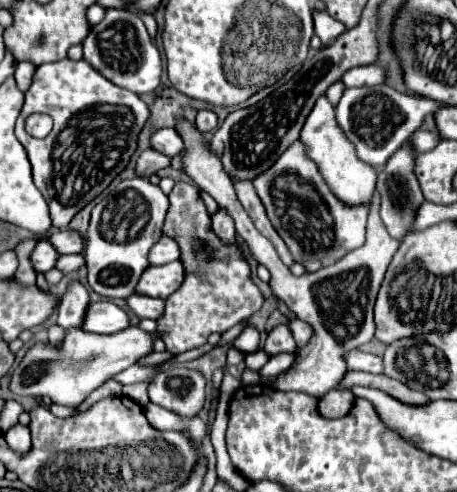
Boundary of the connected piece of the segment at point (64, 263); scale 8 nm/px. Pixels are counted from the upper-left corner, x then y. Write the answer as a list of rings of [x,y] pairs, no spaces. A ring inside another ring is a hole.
[[[72,254],[72,256],[60,256],[56,260],[56,270],[60,270],[62,274],[70,274],[74,270],[78,270],[84,264],[84,256],[82,254]]]

